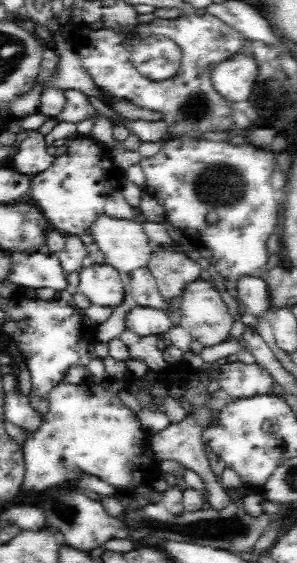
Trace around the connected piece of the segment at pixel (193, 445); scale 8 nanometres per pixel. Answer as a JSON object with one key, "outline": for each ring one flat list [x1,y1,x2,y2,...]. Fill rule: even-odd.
{"outline":[[208,406,194,408,194,414,188,416,186,422,182,422,182,424,170,424,170,426,164,428,162,432,148,436,146,454,156,456,156,460,158,460,160,464,162,464,162,462,168,462,168,460,174,460,174,462,178,462,180,466,186,466,188,470,194,470,196,474,200,474,200,478,206,482,206,488,208,488,208,490,206,490,206,492,208,492,206,508,220,512,220,510,228,508,228,504,232,504,232,500,230,500,230,494,220,488,218,478,216,478,216,474,210,470,210,460,208,460,206,452,204,452,206,446,204,446,204,442,202,442,202,430,206,430,206,426,208,426,208,422,210,422,210,416,212,416,212,410,210,410],[196,420,198,420,200,426,196,424]]}

